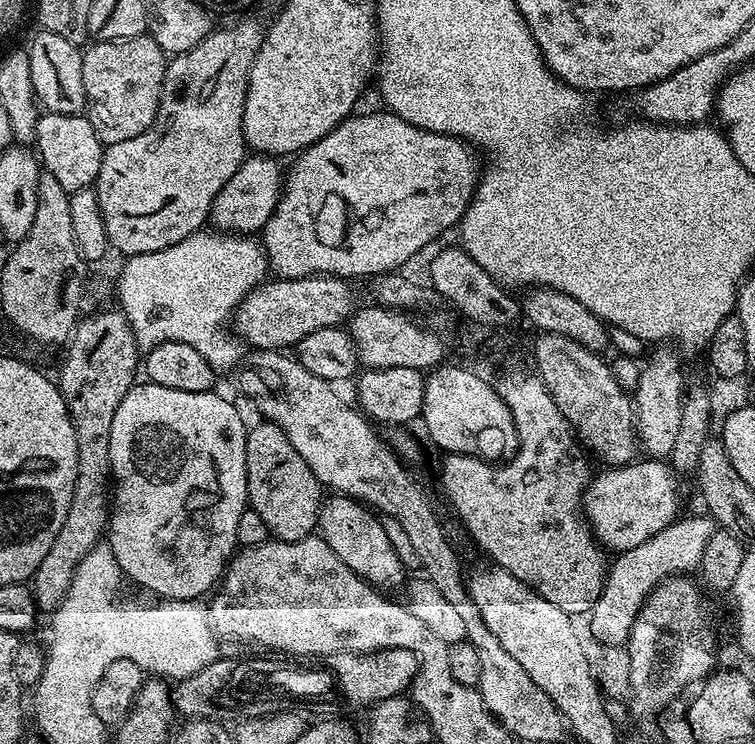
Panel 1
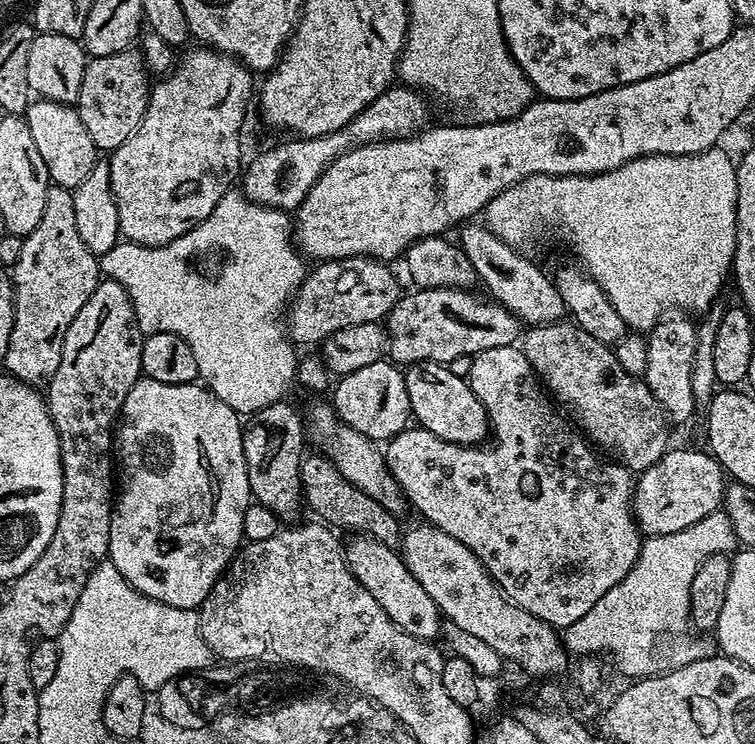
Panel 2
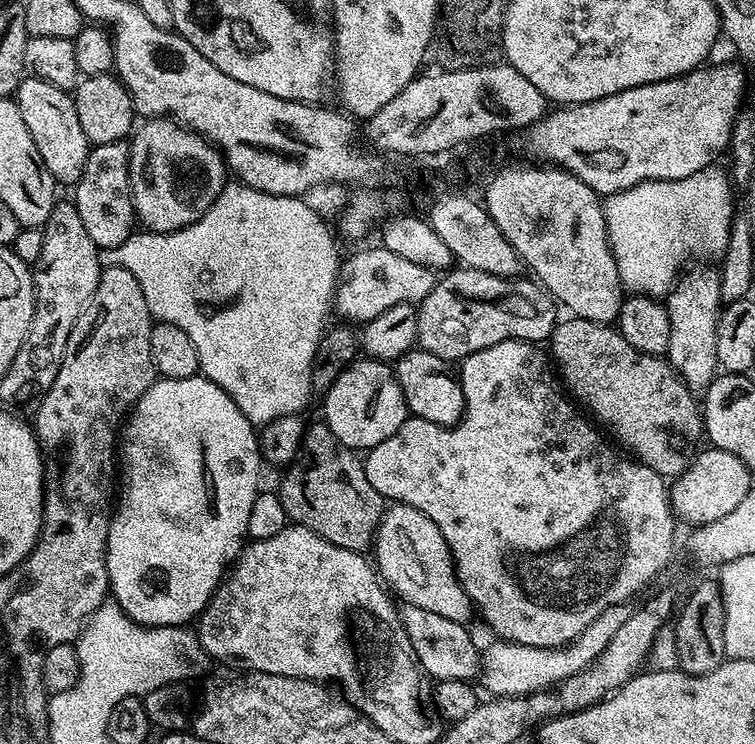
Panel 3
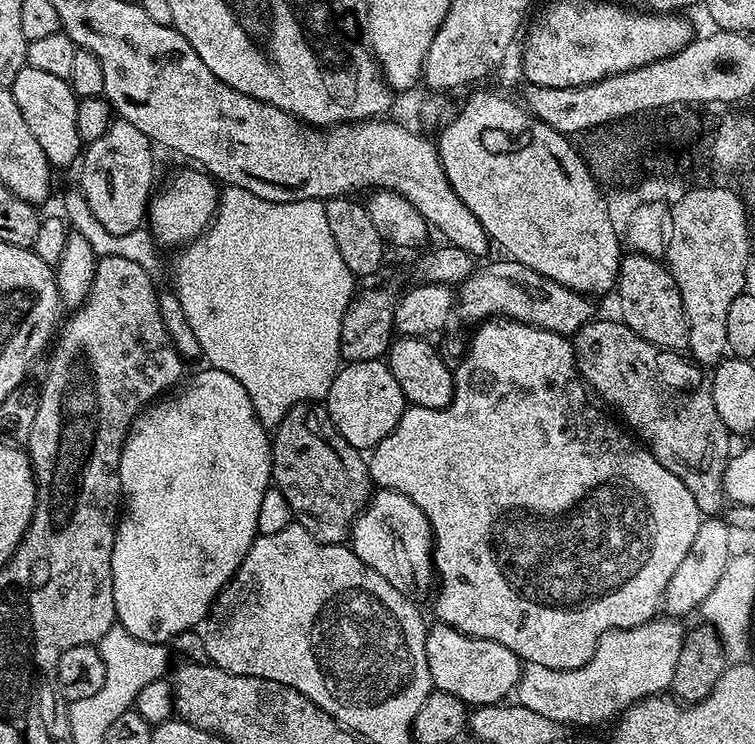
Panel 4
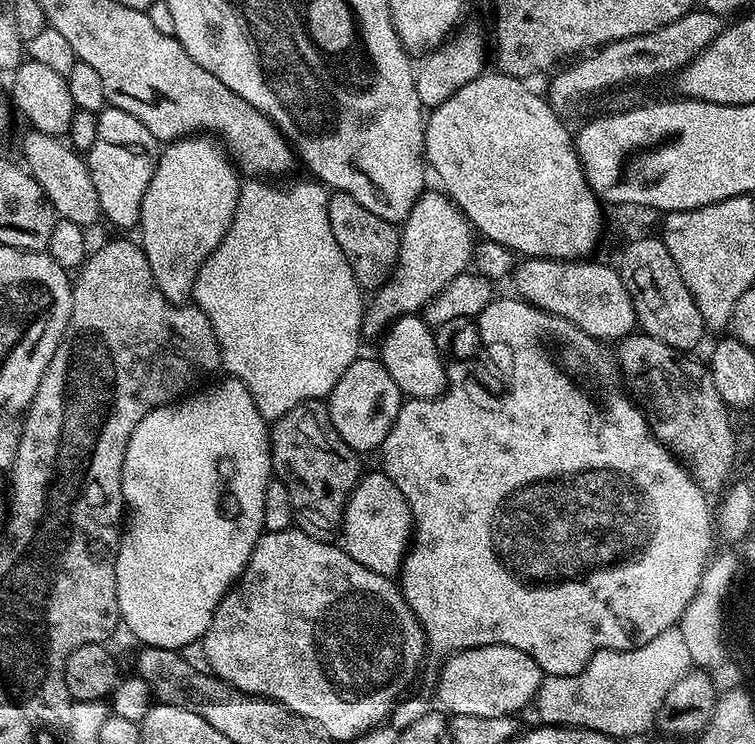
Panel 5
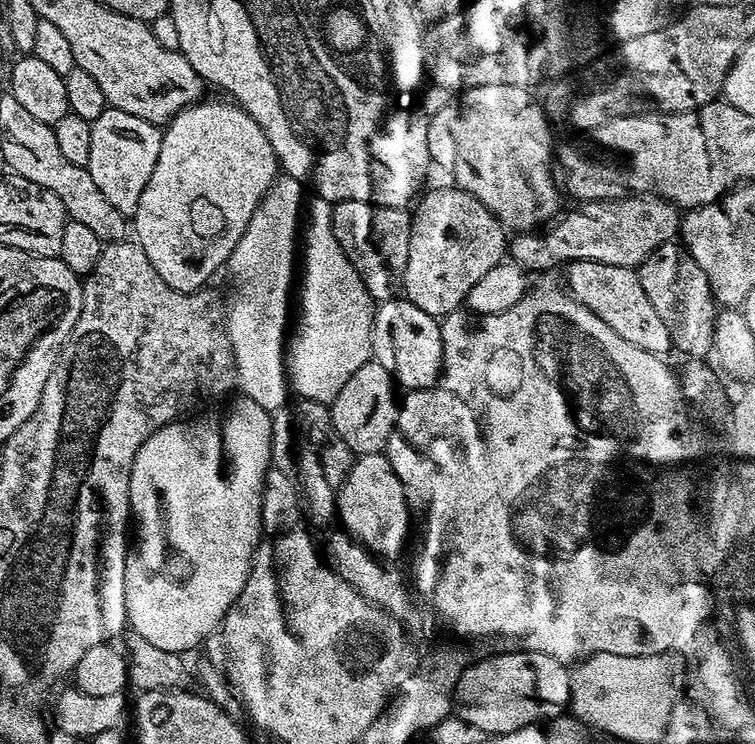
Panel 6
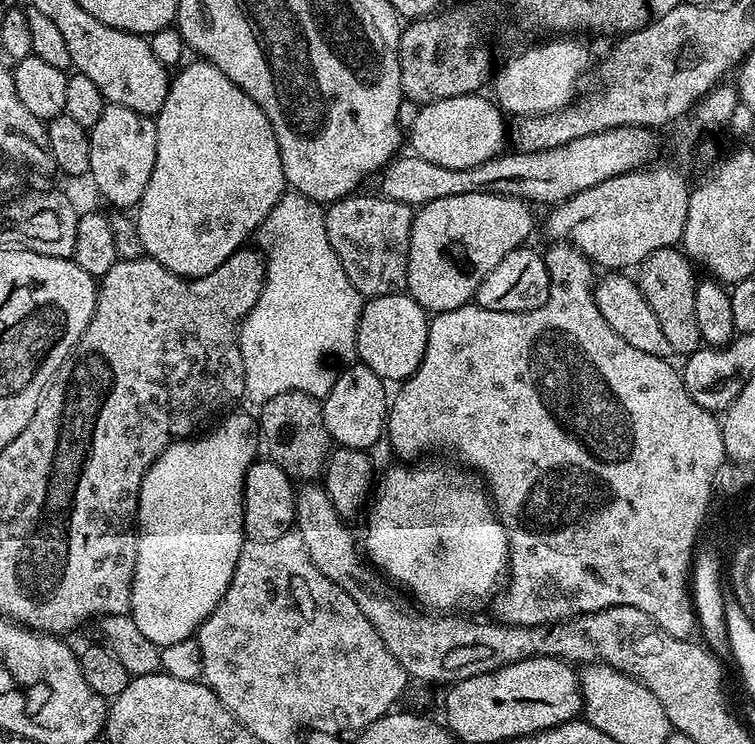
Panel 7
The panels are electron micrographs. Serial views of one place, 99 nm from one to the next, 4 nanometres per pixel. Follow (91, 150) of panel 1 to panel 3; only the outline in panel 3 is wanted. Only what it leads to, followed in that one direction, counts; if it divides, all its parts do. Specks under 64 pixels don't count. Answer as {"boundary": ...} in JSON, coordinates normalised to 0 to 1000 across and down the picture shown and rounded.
{"boundary":[[[37,99],[24,116],[19,133],[24,148],[29,148],[34,171],[40,173],[40,185],[45,185],[45,196],[50,196],[50,207],[56,207],[56,218],[61,218],[61,228],[66,228],[70,242],[79,250],[99,250],[109,239],[119,195],[103,164],[97,125]]]}

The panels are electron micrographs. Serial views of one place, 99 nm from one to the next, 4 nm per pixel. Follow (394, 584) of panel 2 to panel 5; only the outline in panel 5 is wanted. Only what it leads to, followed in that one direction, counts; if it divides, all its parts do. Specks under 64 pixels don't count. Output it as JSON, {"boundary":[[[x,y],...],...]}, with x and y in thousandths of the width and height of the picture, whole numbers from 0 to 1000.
{"boundary":[[[650,866],[619,871],[615,876],[605,876],[587,888],[588,899],[583,903],[583,926],[577,935],[583,940],[581,950],[589,958],[605,962],[607,960],[628,960],[633,965],[660,965],[661,962],[683,962],[694,950],[709,942],[715,918],[721,914],[721,905],[715,902],[713,890],[702,884],[691,874],[681,874],[681,868]]]}

